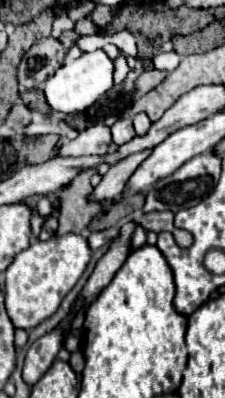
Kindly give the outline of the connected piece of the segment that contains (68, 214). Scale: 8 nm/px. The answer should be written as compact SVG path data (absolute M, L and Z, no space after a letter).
M95 170L81 172L69 186L57 192L57 196L61 198L57 236L65 236L69 232L81 234L99 212L99 204L87 202L87 194L91 192L91 184L89 184L91 174L95 174Z

